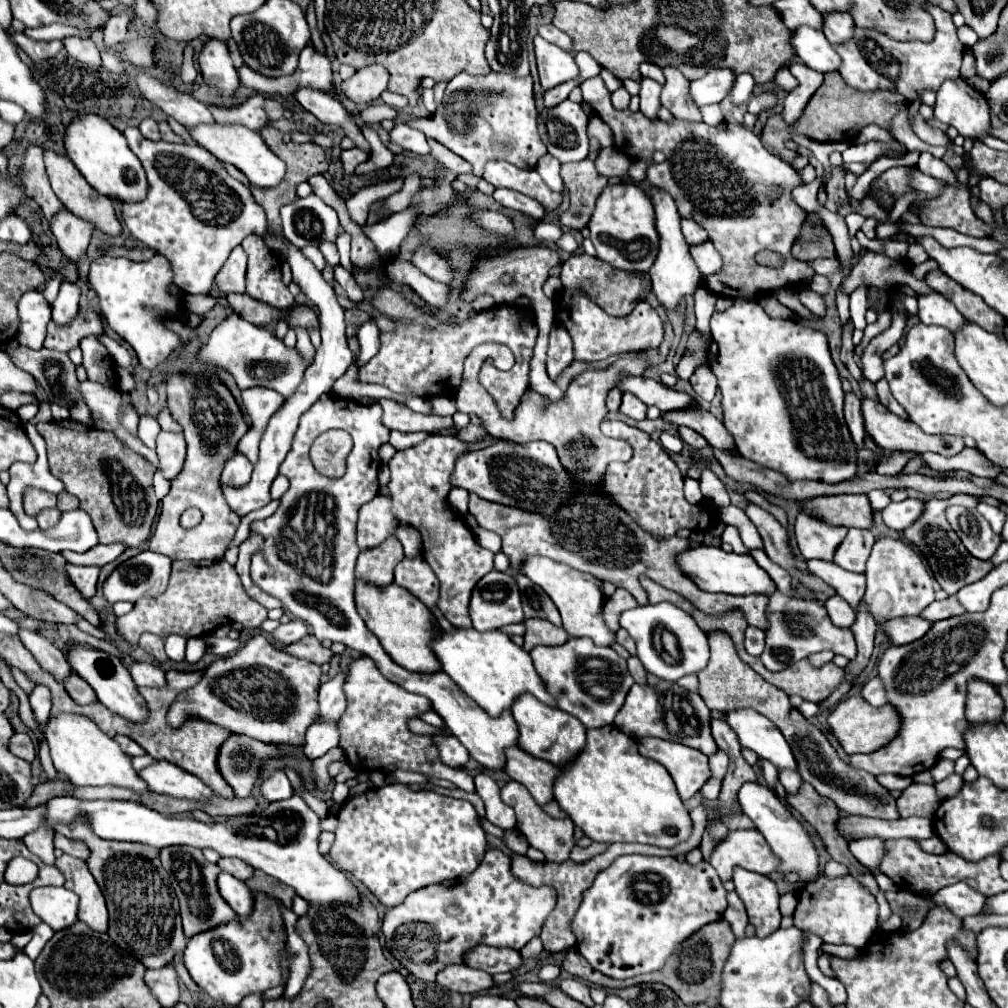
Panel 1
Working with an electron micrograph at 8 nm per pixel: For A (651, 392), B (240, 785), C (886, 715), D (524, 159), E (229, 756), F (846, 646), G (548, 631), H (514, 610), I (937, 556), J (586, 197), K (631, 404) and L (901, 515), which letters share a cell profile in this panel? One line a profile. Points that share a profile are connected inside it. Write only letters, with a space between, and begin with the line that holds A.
A
B E
C
D
F
G
H
I
J
K
L

